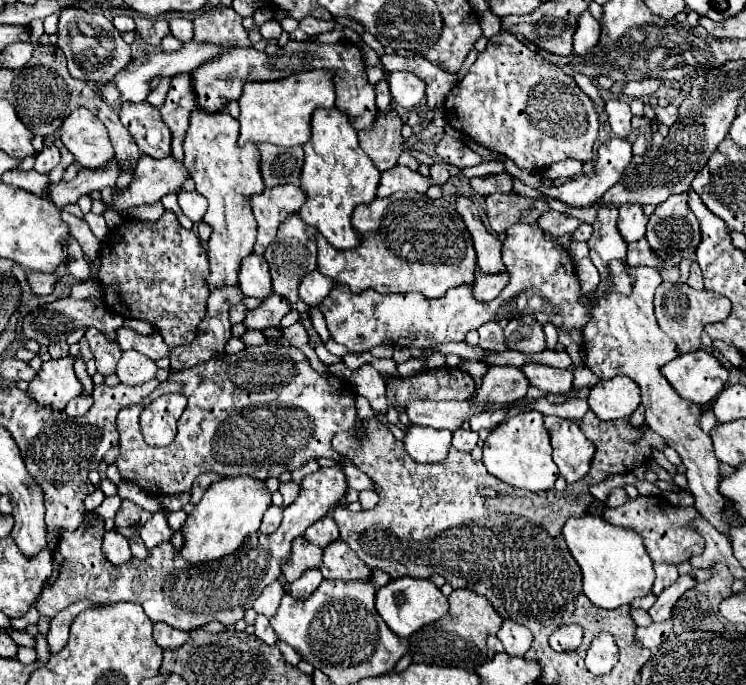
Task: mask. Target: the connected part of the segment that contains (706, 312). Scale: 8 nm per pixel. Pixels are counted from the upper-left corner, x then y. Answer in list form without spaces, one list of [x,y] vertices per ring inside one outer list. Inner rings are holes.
[[[662,282],[654,294],[654,314],[658,326],[676,342],[678,354],[694,352],[700,348],[700,334],[706,324],[722,322],[730,314],[730,300],[708,290],[692,290],[688,284],[666,284]]]

